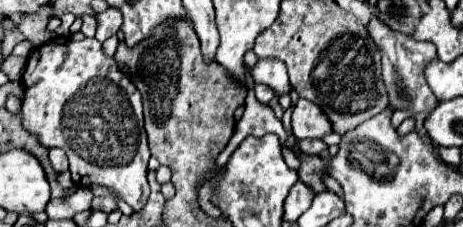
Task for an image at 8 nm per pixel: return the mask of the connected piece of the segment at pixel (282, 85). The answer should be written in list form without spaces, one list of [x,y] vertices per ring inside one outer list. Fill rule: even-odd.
[[[258,60],[256,68],[252,70],[252,78],[254,82],[272,88],[276,98],[280,98],[282,94],[290,94],[286,66],[278,64],[278,60]]]

